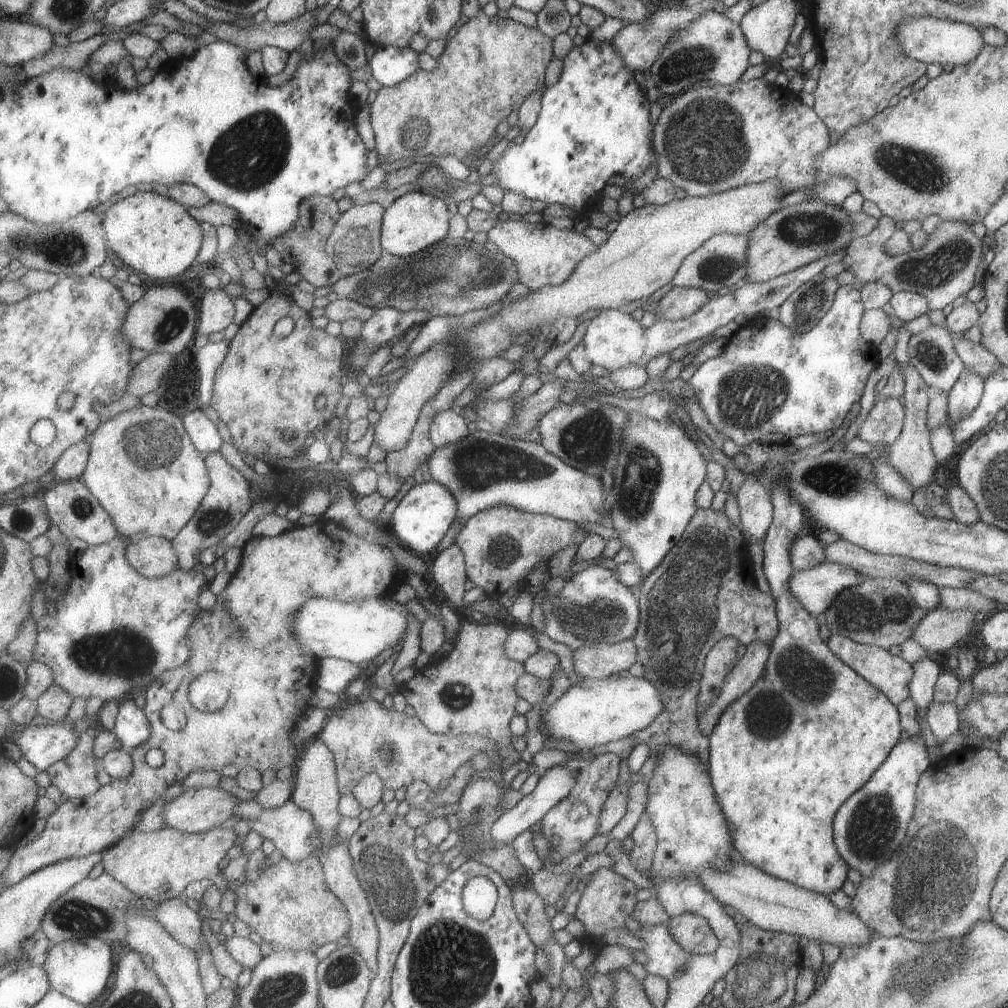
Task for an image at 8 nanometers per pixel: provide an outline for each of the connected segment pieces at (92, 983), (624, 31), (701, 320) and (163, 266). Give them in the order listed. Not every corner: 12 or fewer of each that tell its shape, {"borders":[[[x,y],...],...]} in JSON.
{"borders":[[[91,937],[52,944],[53,989],[88,1005],[117,971],[114,948]],[[656,10],[611,42],[630,74],[646,72],[697,14]],[[846,250],[762,283],[740,283],[678,321],[647,325],[636,366],[782,306]],[[154,191],[110,205],[114,257],[154,280],[198,262],[202,223]]]}

